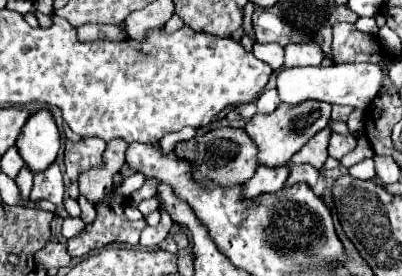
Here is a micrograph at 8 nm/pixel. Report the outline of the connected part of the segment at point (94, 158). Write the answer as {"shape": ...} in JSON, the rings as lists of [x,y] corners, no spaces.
{"shape":[[[86,137],[80,143],[66,143],[64,151],[64,165],[66,165],[66,177],[70,181],[78,181],[80,173],[104,165],[104,155],[106,143],[96,137]]]}

